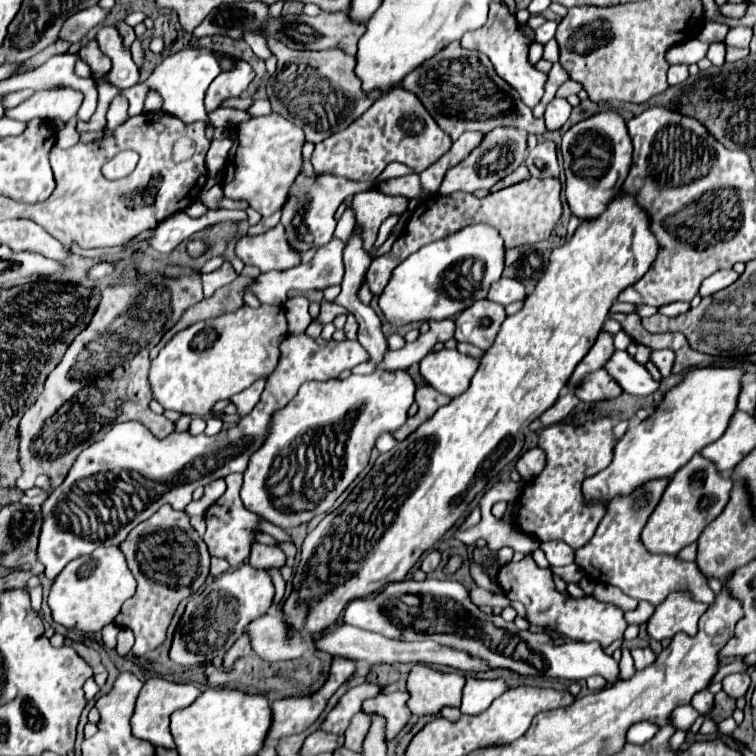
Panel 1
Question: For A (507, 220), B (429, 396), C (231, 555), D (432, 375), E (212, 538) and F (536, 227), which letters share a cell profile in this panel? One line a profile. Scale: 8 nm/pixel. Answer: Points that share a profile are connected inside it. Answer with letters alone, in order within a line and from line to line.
A F
B
C E
D

